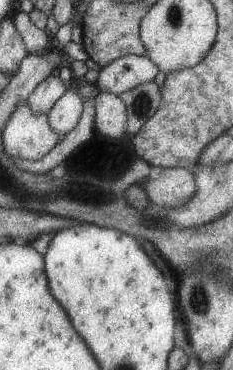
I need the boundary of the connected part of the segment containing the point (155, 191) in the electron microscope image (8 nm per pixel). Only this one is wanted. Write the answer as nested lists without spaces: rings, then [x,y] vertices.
[[[167,167],[159,174],[159,178],[147,178],[142,187],[152,207],[169,210],[185,205],[194,196],[197,180],[194,172],[181,167]]]

